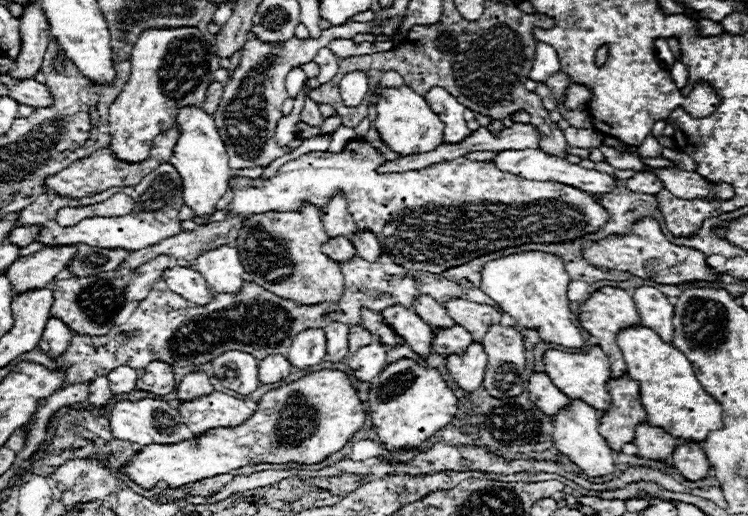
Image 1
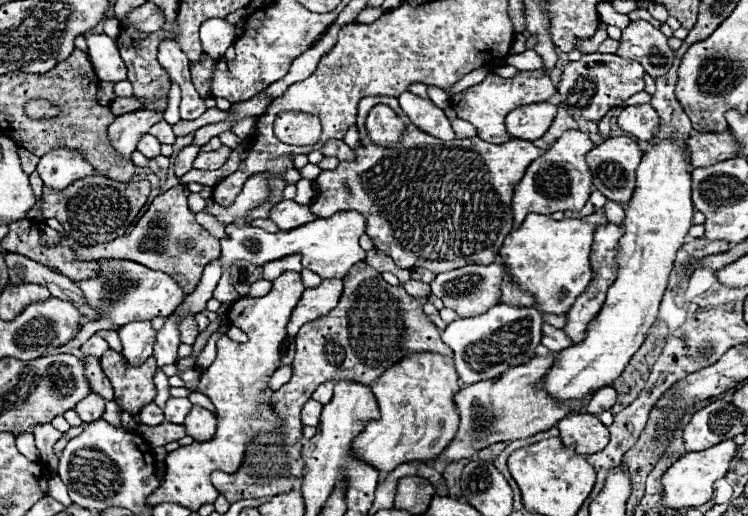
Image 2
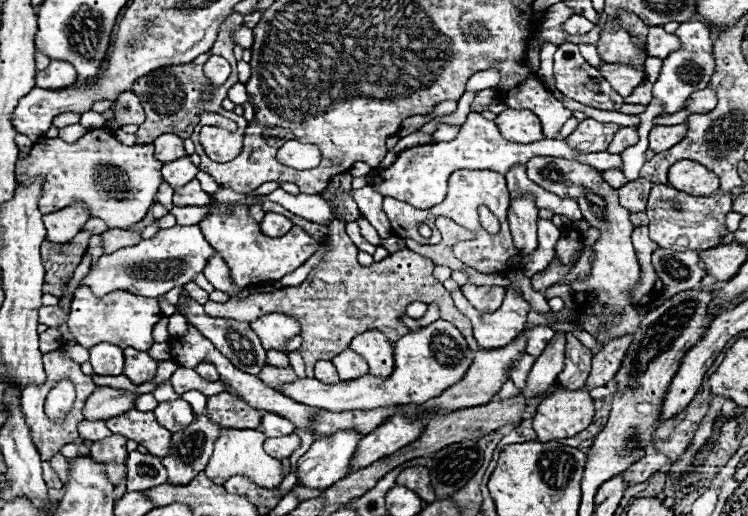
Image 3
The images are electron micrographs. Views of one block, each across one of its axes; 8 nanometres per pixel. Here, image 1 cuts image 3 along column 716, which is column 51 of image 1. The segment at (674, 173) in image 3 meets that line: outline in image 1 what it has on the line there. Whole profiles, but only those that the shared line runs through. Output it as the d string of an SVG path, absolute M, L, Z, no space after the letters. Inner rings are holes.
M172 128L172 130L166 130L164 134L158 134L158 138L154 138L152 142L152 150L150 150L150 156L142 162L124 162L124 160L118 160L114 154L110 154L112 150L110 148L101 148L90 156L90 158L84 158L84 160L78 160L74 164L70 164L66 170L62 170L60 174L54 174L46 180L46 186L62 196L68 196L68 198L82 198L82 194L98 194L102 190L108 190L108 188L114 188L114 186L136 186L146 174L150 174L158 164L162 162L168 162L172 152L174 152L174 144L178 140L178 134L180 130L178 128Z

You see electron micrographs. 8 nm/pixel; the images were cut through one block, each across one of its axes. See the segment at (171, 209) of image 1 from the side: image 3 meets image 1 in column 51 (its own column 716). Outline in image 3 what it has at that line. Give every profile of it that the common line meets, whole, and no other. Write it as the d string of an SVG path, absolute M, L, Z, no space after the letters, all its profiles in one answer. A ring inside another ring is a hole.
M654 184L650 190L646 214L650 218L650 240L660 248L684 252L684 250L708 250L722 242L726 236L724 218L732 210L730 194L712 194L712 196L690 196L666 184Z

